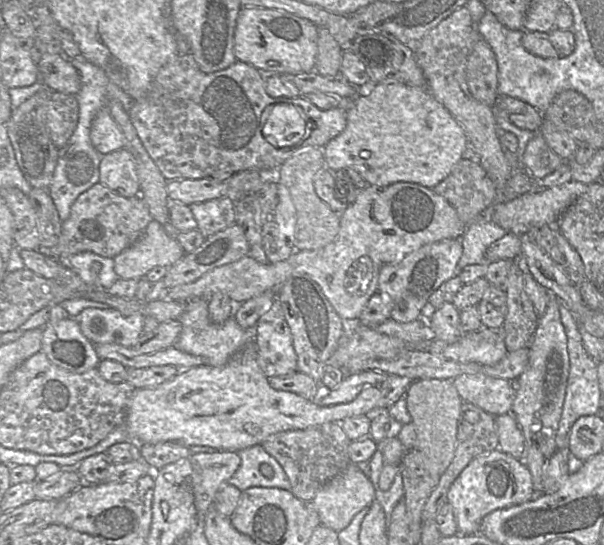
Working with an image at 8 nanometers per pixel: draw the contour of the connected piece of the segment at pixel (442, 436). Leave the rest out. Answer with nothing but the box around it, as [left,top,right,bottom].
[405,378,463,481]

